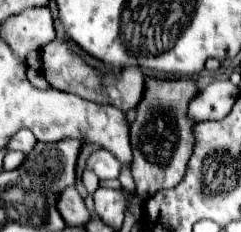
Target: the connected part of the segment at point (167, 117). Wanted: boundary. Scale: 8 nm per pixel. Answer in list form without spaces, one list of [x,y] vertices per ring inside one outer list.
[[[146,75],[142,103],[136,107],[136,119],[130,125],[132,145],[132,177],[142,199],[152,197],[160,189],[172,189],[186,173],[186,163],[194,147],[194,121],[186,117],[188,101],[198,93],[196,81],[188,77],[160,79]]]

